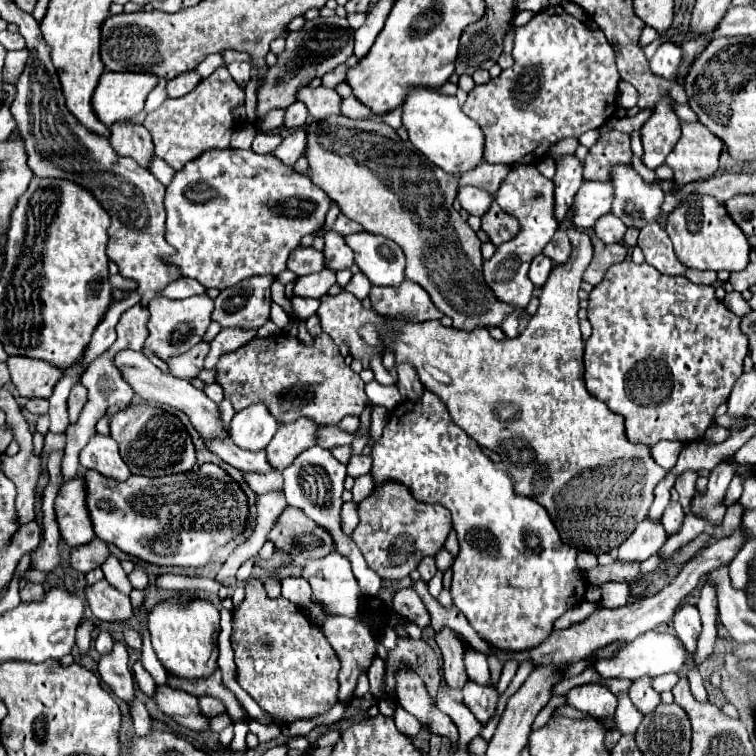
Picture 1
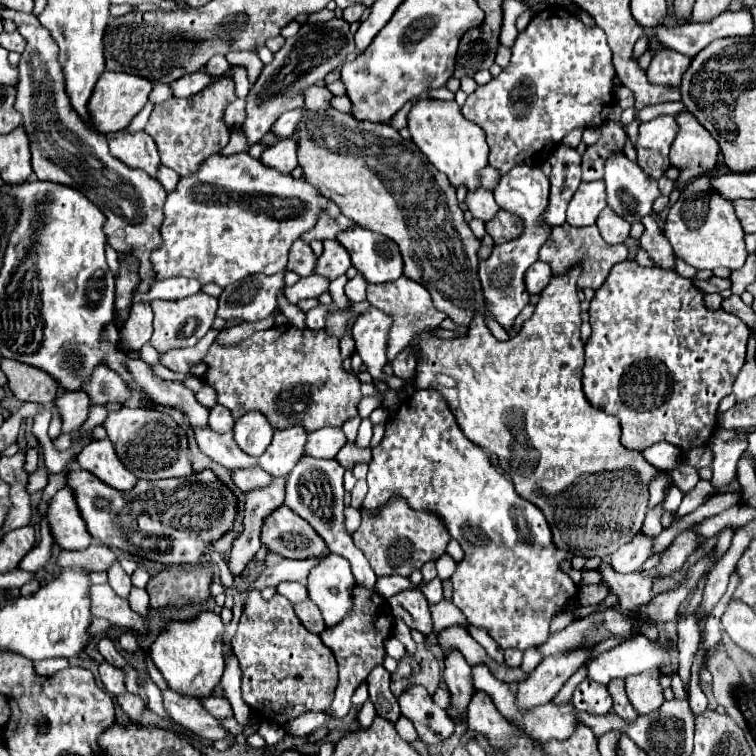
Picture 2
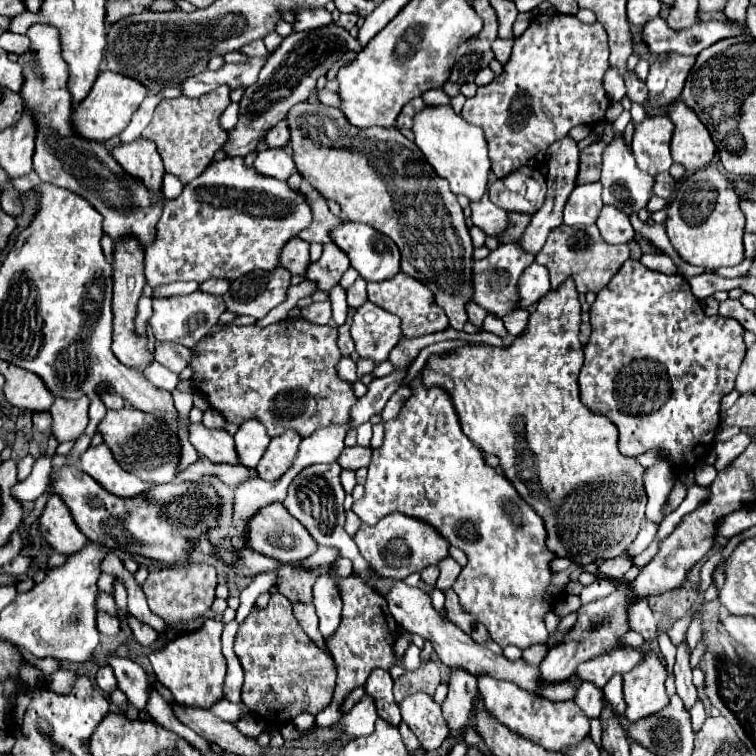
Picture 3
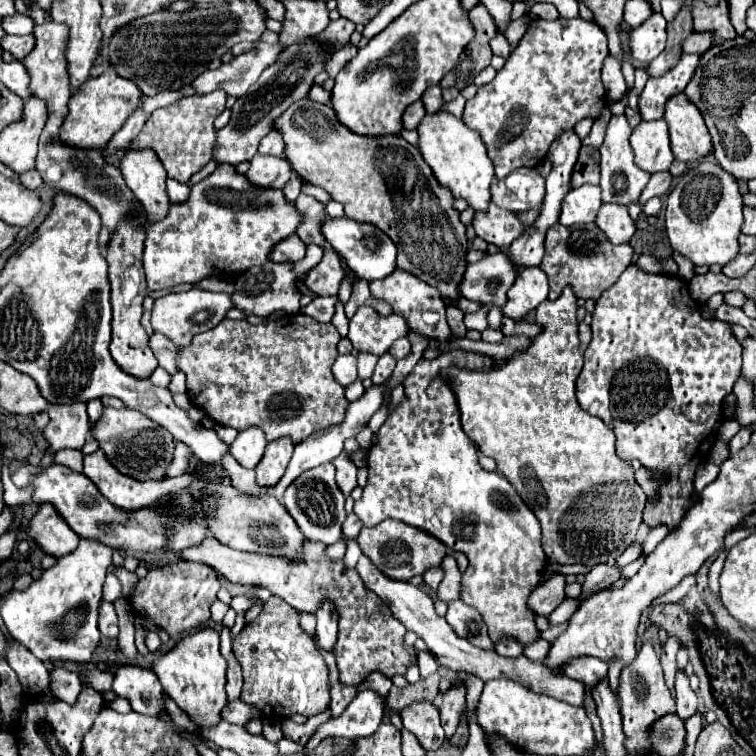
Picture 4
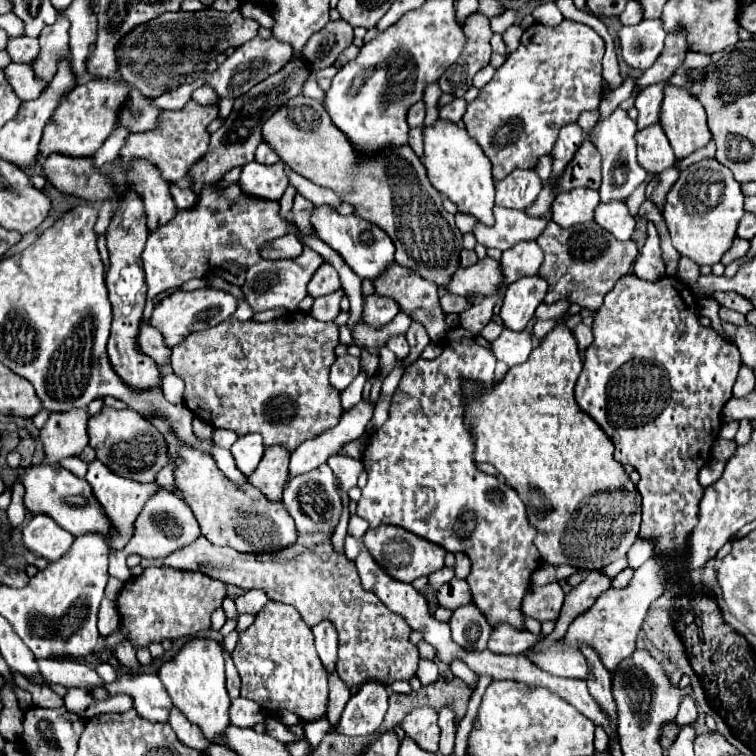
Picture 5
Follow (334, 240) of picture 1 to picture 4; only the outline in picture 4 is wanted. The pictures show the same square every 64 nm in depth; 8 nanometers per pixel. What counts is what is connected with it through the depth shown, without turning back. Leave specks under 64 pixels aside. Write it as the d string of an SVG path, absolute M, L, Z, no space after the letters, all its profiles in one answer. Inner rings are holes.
M326 246L320 264L316 264L312 270L306 272L304 284L318 296L334 296L344 278L342 264L344 264L342 256L330 246Z

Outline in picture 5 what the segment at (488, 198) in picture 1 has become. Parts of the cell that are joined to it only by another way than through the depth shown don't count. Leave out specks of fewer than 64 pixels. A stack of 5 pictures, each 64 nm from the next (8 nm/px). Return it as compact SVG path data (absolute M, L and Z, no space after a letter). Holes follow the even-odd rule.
M494 206L494 224L486 226L478 222L474 226L474 236L480 244L486 248L498 248L498 250L508 250L520 240L534 240L542 234L546 228L544 218L528 218L520 210L508 210Z

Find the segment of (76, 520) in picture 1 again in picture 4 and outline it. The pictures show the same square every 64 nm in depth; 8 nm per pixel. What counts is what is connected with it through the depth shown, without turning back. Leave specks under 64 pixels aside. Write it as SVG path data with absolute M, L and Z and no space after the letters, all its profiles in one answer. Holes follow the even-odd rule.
M42 504L38 514L28 524L28 536L36 540L50 556L62 558L80 544L80 536L68 526L52 504Z

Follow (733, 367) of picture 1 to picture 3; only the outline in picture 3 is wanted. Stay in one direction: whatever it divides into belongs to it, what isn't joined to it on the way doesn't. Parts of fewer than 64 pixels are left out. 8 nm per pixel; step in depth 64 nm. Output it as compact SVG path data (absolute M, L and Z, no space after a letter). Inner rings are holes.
M626 260L620 270L614 274L614 278L610 280L610 284L606 288L602 288L596 294L596 302L590 308L590 324L592 324L592 334L588 344L584 346L584 366L580 370L580 400L598 414L604 414L608 418L612 418L612 422L618 426L620 432L620 452L626 456L640 456L642 452L650 450L650 448L658 448L664 454L668 454L672 458L672 464L676 468L690 468L694 466L694 462L698 462L700 458L704 458L710 450L712 444L716 440L716 430L720 424L720 400L724 394L734 390L734 378L740 370L740 364L744 360L746 354L746 346L744 346L744 326L734 320L734 318L724 318L724 316L706 316L698 298L692 294L688 282L678 276L678 274L662 274L656 270L648 270L646 266L642 266L638 260Z

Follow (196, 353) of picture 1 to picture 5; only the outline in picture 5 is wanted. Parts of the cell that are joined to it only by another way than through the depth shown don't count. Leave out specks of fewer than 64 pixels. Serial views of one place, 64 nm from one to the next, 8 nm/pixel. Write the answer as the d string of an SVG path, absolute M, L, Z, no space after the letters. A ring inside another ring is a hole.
M142 324L142 338L138 340L142 350L146 350L146 354L150 354L150 358L154 358L158 364L168 364L170 356L172 356L172 348L164 344L164 338L158 330L154 330L150 324Z

